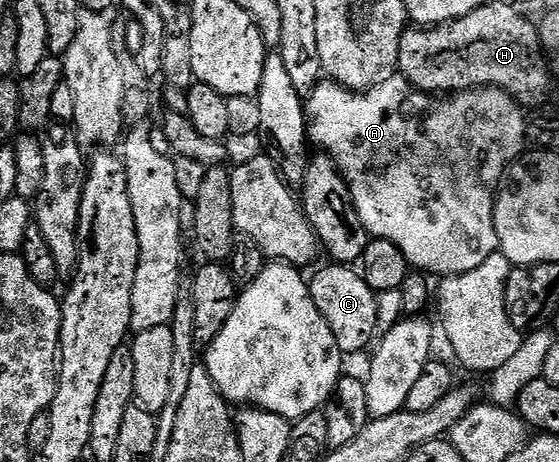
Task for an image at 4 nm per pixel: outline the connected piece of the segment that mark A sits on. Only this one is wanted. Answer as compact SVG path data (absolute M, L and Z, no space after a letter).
M386 76L365 92L345 90L337 82L322 80L322 83L311 92L310 98L308 94L304 105L306 107L307 139L313 145L315 142L318 145L317 149L328 154L331 161L337 166L338 173L342 175L343 180L346 181L346 187L350 189L349 199L356 216L371 238L386 240L394 244L396 248L400 248L400 252L404 252L407 262L415 271L426 276L438 274L437 276L442 278L451 278L457 274L472 272L472 268L480 268L480 264L484 264L484 260L488 260L488 256L499 253L498 237L494 228L496 191L499 189L504 175L517 159L514 157L521 152L522 142L527 141L527 119L522 118L523 111L509 94L504 93L503 90L483 88L481 90L463 90L461 94L431 97L429 94L423 94L421 90L414 89L414 85L401 76Z

